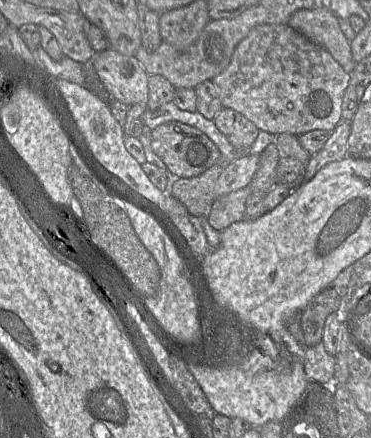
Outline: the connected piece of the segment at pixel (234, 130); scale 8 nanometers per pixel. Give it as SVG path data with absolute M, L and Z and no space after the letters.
M223 108L213 119L217 129L238 151L247 151L256 140L260 130L239 112Z

